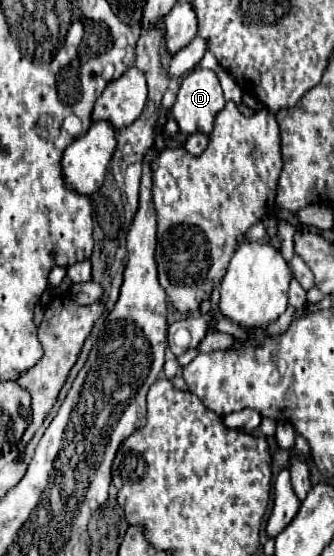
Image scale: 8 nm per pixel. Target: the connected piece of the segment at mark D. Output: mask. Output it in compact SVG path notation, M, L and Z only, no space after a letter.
M194 68L180 82L172 116L184 134L210 134L214 116L224 108L224 104L226 102L216 72Z

